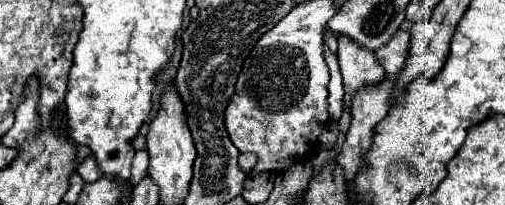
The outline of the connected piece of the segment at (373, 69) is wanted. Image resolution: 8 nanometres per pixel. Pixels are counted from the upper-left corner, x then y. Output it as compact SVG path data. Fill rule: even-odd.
M338 36L338 62L344 78L344 106L352 112L354 96L368 86L376 86L386 78L384 68L380 68L376 56L370 50L360 48L348 36Z

